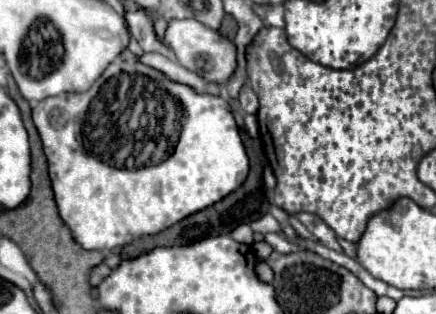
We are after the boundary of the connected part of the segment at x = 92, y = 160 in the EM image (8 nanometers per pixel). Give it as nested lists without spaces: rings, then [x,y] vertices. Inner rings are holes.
[[[116,59],[114,63],[108,65],[108,69],[100,75],[100,79],[86,93],[62,93],[62,95],[48,97],[48,99],[36,103],[32,109],[32,119],[34,119],[34,125],[40,133],[40,139],[44,143],[44,153],[46,153],[48,169],[50,169],[50,181],[52,181],[52,189],[56,195],[60,217],[72,229],[74,239],[84,249],[110,251],[114,247],[128,245],[130,241],[134,241],[142,235],[160,233],[162,229],[172,227],[174,223],[182,221],[184,217],[188,217],[196,211],[202,211],[202,209],[214,205],[216,201],[224,199],[226,195],[236,191],[248,175],[248,157],[246,157],[246,151],[244,151],[244,145],[242,145],[242,139],[238,133],[238,125],[234,121],[234,115],[232,115],[230,103],[222,97],[216,97],[216,95],[194,93],[188,85],[174,83],[174,81],[166,79],[160,71],[154,71],[152,67],[148,67],[140,61],[126,63],[122,59]]]

